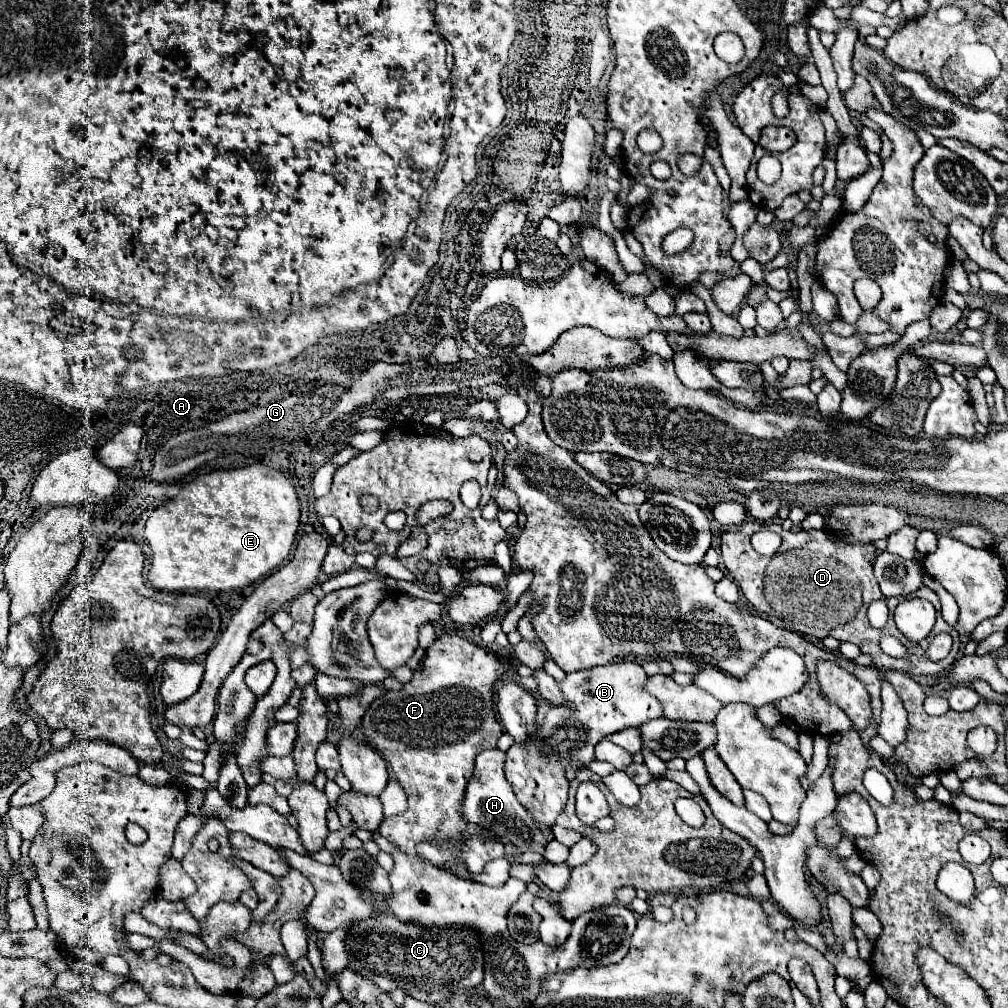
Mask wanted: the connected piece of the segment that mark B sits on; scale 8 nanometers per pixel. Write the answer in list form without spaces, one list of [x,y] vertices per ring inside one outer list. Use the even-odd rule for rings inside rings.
[[[617,661],[611,665],[597,666],[591,671],[567,673],[559,687],[565,701],[571,701],[575,707],[555,705],[543,701],[537,707],[535,733],[529,735],[523,743],[515,743],[507,751],[505,777],[513,785],[513,791],[519,803],[531,813],[537,823],[555,825],[557,815],[565,809],[569,781],[565,771],[571,763],[587,767],[595,761],[595,745],[609,735],[623,731],[627,727],[639,727],[643,721],[663,715],[659,701],[647,691],[643,691],[645,671],[635,661]]]

